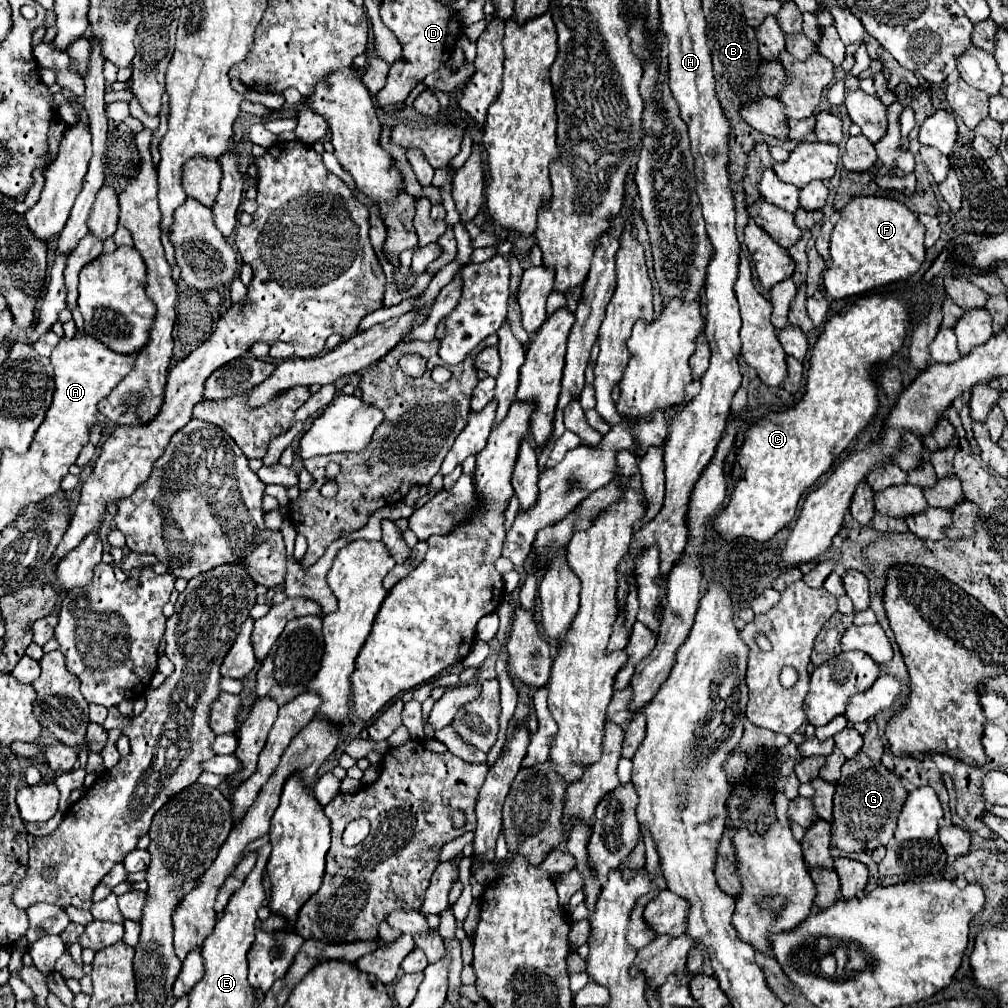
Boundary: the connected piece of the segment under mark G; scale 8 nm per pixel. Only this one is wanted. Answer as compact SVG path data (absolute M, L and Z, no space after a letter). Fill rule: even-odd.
M859 751L853 759L845 761L841 767L841 777L835 783L835 795L833 795L833 819L831 819L831 845L853 853L853 851L875 851L877 847L885 847L889 839L893 837L897 815L907 799L909 791L901 785L899 777L889 771L879 761L869 759L863 751Z

